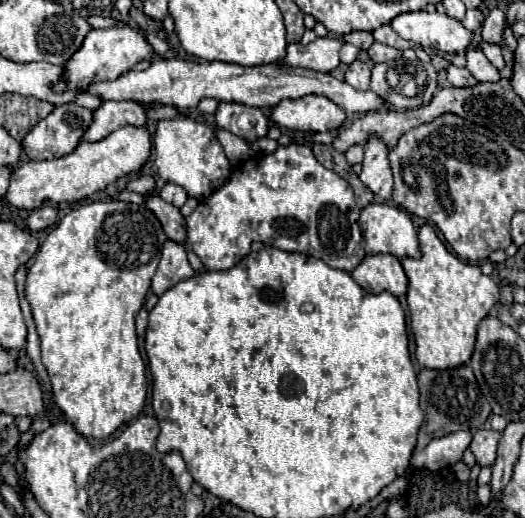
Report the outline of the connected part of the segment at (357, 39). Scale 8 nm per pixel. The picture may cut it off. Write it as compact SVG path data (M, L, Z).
M349 32L343 36L343 42L351 42L359 50L367 50L375 40L373 40L371 32Z

